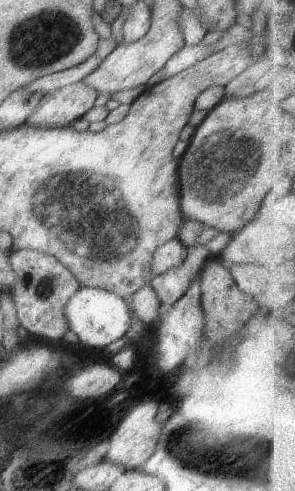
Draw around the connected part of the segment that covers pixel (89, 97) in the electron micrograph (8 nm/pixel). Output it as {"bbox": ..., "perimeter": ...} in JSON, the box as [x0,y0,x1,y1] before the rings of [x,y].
{"bbox":[25,81,97,128],"perimeter":[[[78,81],[45,94],[25,123],[32,128],[70,127],[71,122],[82,118],[90,108],[94,108],[97,98],[97,90]]]}

